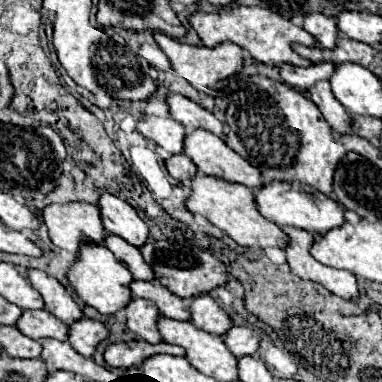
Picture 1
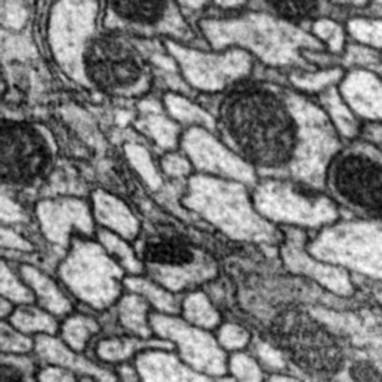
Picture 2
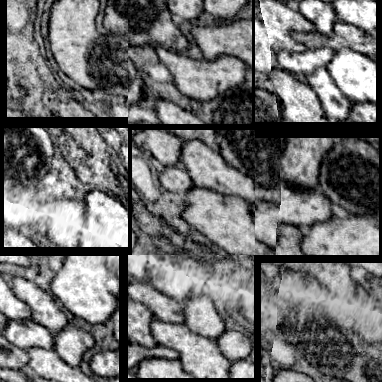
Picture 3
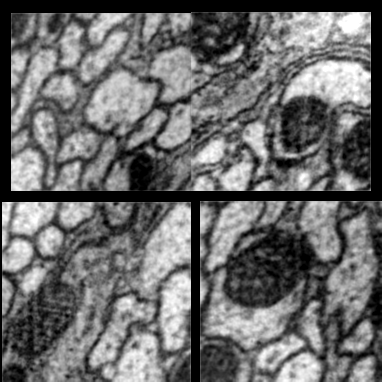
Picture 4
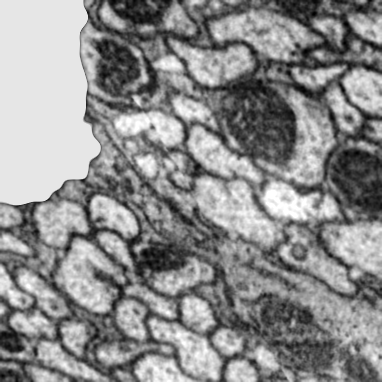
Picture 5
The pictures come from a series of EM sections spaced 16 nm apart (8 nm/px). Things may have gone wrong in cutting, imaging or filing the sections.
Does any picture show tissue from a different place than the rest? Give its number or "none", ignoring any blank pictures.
none

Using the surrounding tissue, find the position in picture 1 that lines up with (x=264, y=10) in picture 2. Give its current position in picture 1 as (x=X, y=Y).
(x=257, y=6)

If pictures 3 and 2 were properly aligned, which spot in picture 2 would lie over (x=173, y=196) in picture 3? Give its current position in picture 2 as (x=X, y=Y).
(x=175, y=183)

